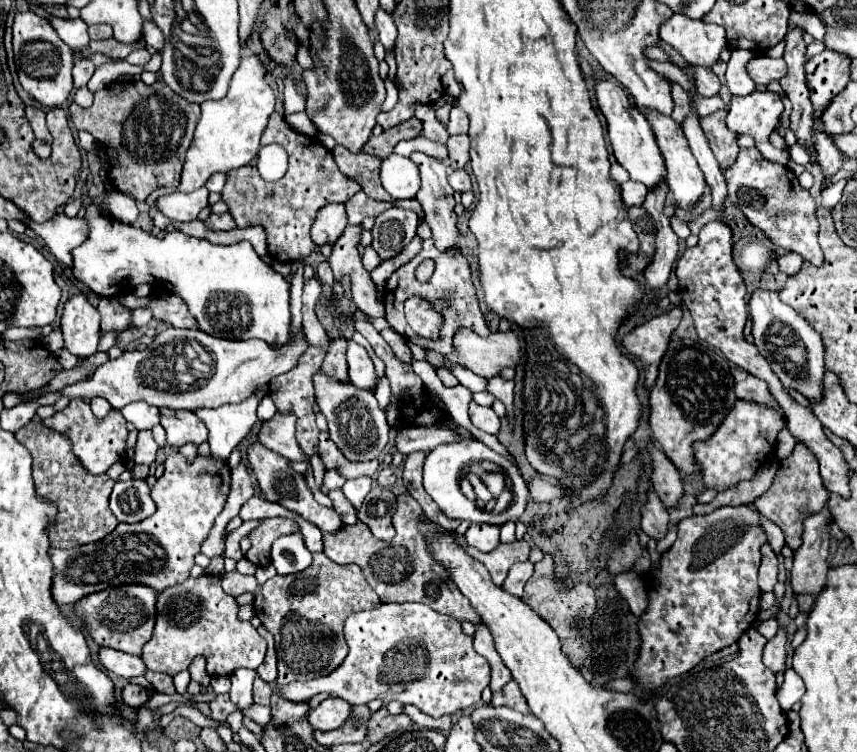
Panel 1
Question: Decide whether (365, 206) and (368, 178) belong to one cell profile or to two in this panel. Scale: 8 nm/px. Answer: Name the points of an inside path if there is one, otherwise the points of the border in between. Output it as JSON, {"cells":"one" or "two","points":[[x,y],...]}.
{"cells":"two","points":[[362,190],[364,190],[370,197],[373,197],[374,199],[380,201],[391,200]]}

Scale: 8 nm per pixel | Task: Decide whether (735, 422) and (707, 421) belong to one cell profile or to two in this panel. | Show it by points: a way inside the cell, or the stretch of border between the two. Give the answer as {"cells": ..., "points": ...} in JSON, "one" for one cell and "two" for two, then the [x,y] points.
{"cells":"two","points":[[694,446],[697,442],[709,440],[710,437],[714,436],[714,433],[717,433],[718,427],[726,420],[728,413],[734,408],[738,400]]}

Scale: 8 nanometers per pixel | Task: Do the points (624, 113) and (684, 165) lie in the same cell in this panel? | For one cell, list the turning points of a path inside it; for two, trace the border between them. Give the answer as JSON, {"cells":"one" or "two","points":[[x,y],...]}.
{"cells":"two","points":[[643,112],[648,123],[651,125],[658,147],[664,158],[667,171],[666,181]]}

